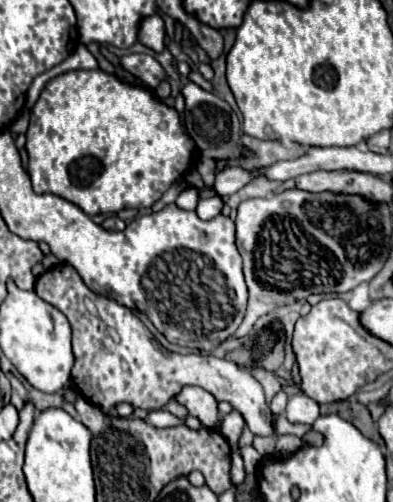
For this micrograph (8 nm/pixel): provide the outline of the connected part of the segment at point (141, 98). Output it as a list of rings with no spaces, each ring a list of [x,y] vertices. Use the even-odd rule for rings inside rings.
[[[74,70],[74,72],[66,72],[56,76],[54,80],[50,80],[44,88],[44,92],[40,94],[36,106],[32,108],[32,118],[30,118],[30,128],[26,132],[26,150],[28,150],[28,174],[32,178],[32,188],[36,194],[46,194],[52,192],[60,198],[66,198],[68,202],[80,206],[88,216],[96,216],[96,214],[110,214],[110,212],[120,212],[124,208],[150,208],[156,200],[162,198],[162,194],[176,182],[182,178],[182,174],[188,170],[188,166],[192,166],[192,154],[194,154],[194,140],[186,134],[180,114],[176,108],[164,104],[162,100],[154,98],[154,94],[150,90],[144,88],[136,88],[130,84],[120,82],[116,76],[106,74],[102,70]]]

